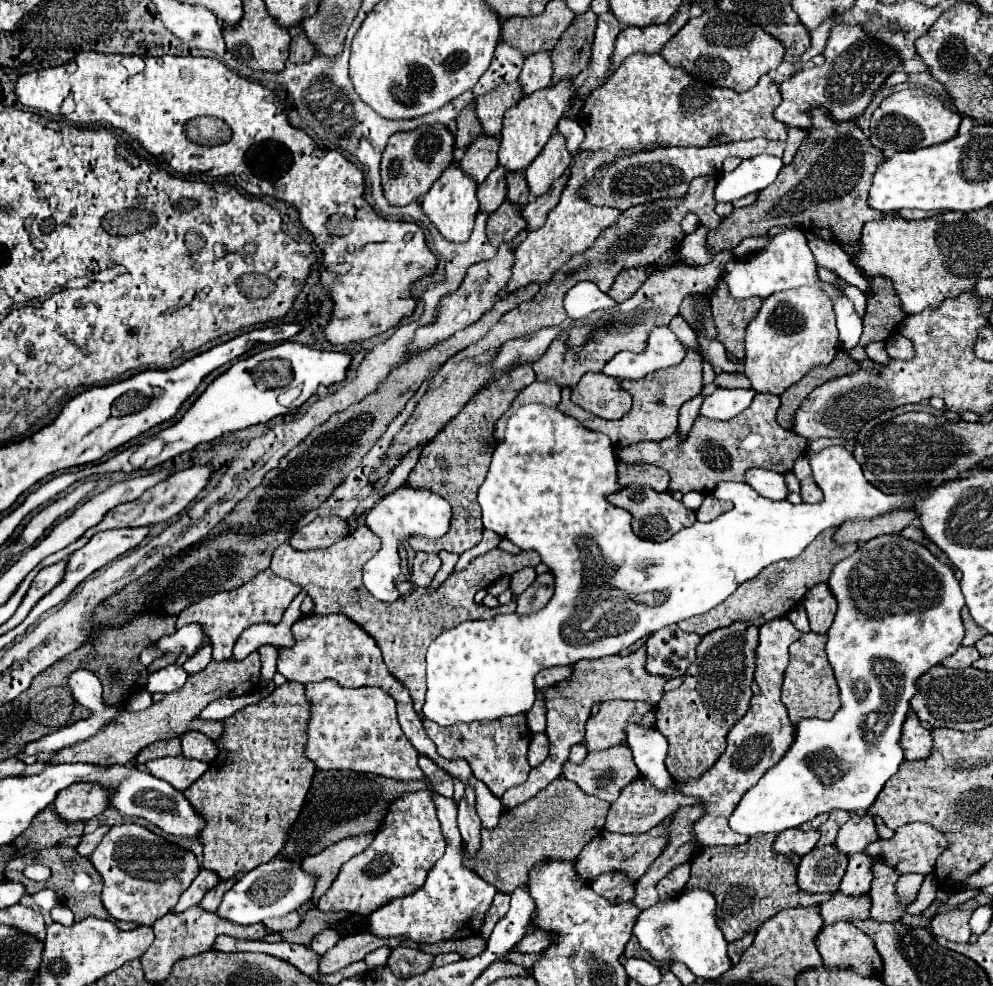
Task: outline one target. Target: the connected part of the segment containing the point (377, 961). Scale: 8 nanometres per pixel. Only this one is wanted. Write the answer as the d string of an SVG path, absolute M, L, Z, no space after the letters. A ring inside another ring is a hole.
M382 946L382 948L374 950L372 954L368 954L368 956L366 956L366 966L368 966L368 970L372 970L372 968L384 968L388 954L390 954L390 948L388 948L388 946Z

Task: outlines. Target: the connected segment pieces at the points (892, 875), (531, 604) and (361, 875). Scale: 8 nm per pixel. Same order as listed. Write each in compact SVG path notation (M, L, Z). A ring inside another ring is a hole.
M875 862L872 867L874 880L872 880L872 890L870 890L870 918L876 922L896 922L898 918L904 916L904 906L898 904L894 896L894 884L900 878L900 872L896 868L886 866L880 862Z
M544 572L526 588L524 594L516 598L516 604L518 604L516 614L524 616L524 614L538 612L548 604L552 594L554 594L554 576L550 572Z
M420 790L400 796L392 802L384 822L376 830L374 842L340 868L340 874L328 892L318 900L316 908L322 912L346 910L368 916L390 900L412 894L416 888L420 888L430 868L442 858L444 848L446 840L442 836L430 792Z

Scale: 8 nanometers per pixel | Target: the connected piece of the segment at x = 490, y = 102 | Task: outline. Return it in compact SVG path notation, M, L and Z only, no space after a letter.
M518 82L502 84L494 92L476 100L476 116L482 124L484 136L500 136L504 112L522 100L522 88Z

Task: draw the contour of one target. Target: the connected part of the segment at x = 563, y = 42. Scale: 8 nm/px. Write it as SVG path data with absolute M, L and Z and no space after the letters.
M592 10L574 16L572 24L564 30L558 44L554 46L552 58L552 84L562 80L574 80L592 60L592 36L596 30L596 14Z

